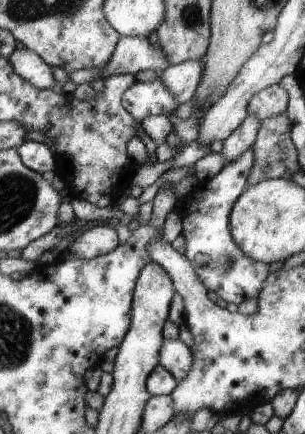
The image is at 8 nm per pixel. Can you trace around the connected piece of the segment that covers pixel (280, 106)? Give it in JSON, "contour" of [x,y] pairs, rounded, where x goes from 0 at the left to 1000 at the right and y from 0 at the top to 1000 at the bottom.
{"contour":[[[918,194],[872,198],[846,217],[833,217],[813,235],[813,258],[839,263],[846,281],[859,286],[885,267],[911,267],[938,253],[948,217]]]}

